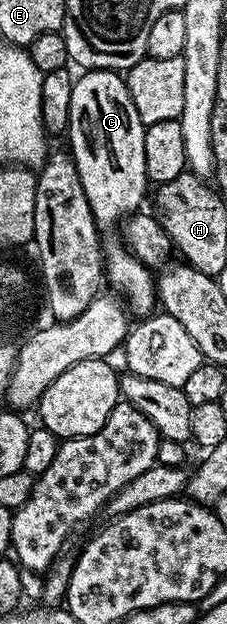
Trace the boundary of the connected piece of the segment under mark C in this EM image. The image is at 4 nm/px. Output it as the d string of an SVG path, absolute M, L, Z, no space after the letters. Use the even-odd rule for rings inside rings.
M107 69L86 70L79 76L74 80L73 94L70 96L66 132L70 145L69 154L76 165L80 183L95 220L98 226L105 228L134 214L142 206L140 204L145 197L145 191L149 188L145 171L146 126L141 123L137 107L129 95L126 78L120 72Z

